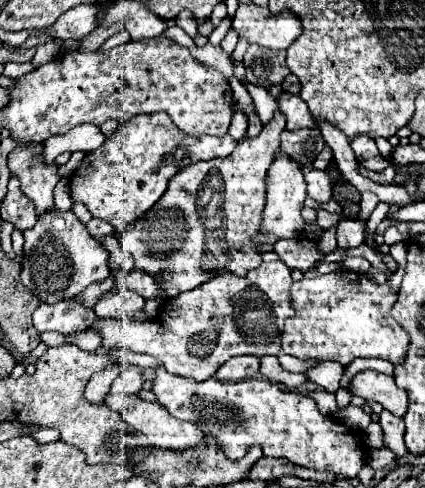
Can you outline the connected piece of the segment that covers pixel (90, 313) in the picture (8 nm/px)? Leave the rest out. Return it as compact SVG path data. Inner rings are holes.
M62 300L56 304L40 304L32 314L32 324L38 332L58 332L72 334L88 330L94 322L94 310L88 310L76 300Z

